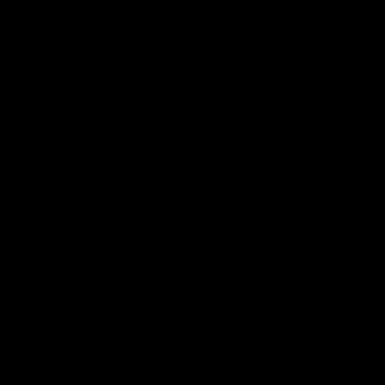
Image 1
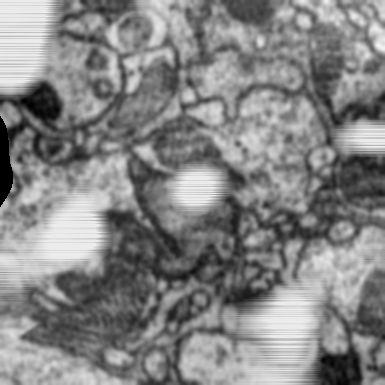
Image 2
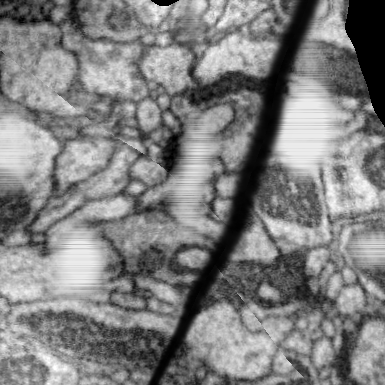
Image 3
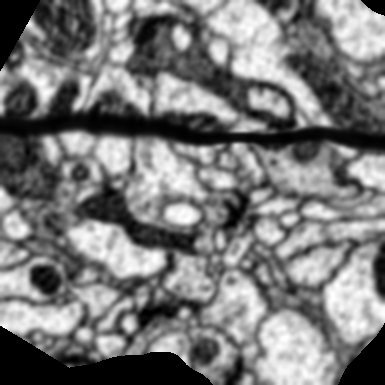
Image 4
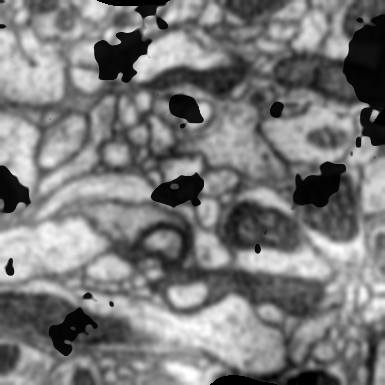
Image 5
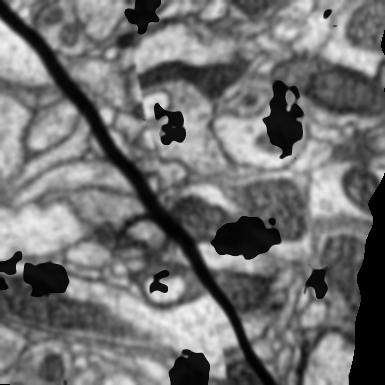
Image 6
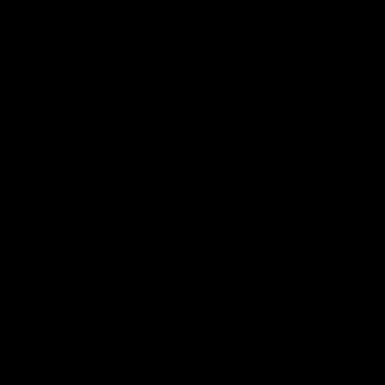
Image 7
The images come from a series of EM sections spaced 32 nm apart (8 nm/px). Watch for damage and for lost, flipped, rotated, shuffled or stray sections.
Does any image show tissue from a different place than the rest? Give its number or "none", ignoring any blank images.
2

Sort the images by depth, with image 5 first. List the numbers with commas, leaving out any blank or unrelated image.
5, 6, 3, 4

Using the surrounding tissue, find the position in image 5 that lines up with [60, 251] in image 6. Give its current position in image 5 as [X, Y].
[79, 267]

